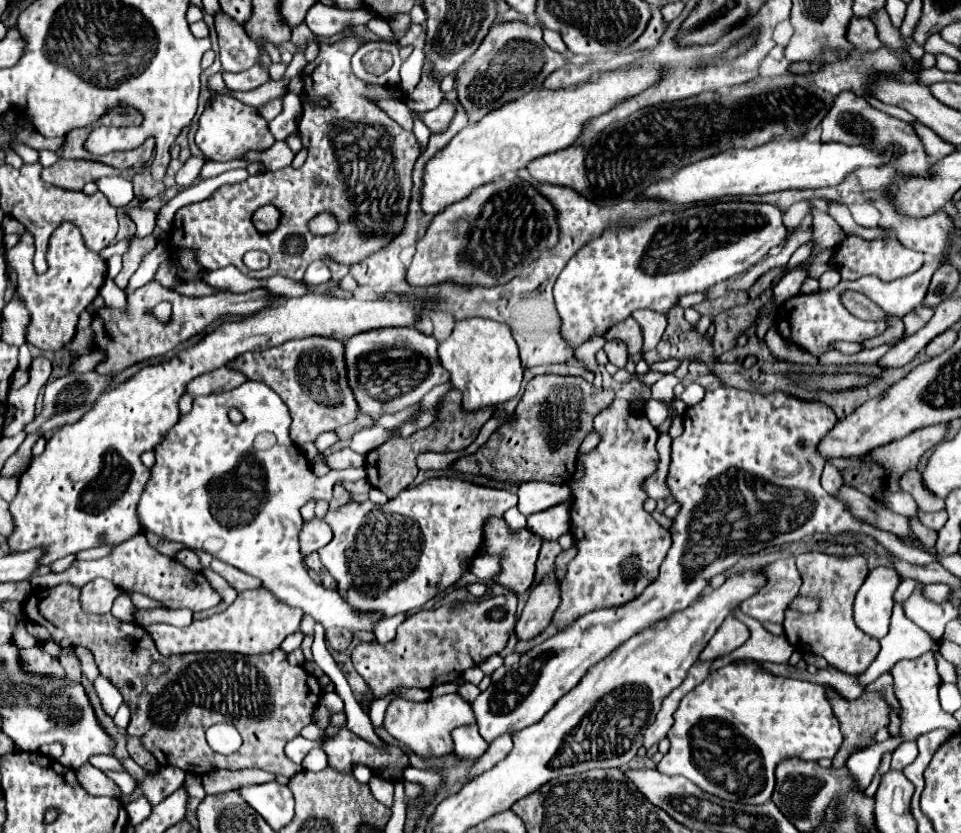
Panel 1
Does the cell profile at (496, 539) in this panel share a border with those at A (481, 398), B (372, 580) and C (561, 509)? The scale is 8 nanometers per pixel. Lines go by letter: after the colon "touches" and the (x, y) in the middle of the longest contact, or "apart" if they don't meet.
A: apart
B: touches (483, 531)
C: touches (534, 533)

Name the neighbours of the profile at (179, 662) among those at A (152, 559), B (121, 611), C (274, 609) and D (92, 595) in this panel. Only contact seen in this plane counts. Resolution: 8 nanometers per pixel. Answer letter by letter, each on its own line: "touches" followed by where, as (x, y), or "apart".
A: touches (69, 583)
B: touches (120, 618)
C: touches (224, 651)
D: touches (86, 610)

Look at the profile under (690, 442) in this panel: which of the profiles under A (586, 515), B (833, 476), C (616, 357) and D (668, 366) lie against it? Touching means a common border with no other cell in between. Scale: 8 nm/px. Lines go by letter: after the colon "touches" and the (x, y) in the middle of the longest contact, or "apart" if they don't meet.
A: touches (632, 598)
B: touches (821, 483)
C: apart
D: apart

